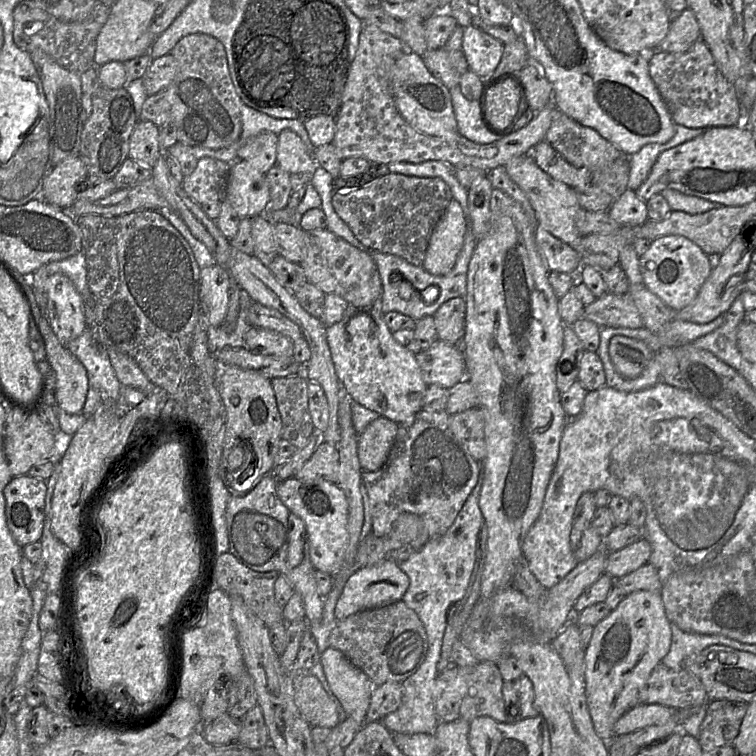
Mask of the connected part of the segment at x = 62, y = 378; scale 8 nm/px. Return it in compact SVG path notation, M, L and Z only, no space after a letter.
M53 332L45 336L48 361L56 374L57 405L70 414L81 413L89 389L87 371Z

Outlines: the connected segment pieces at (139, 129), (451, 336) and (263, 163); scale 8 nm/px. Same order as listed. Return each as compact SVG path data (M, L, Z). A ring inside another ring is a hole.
M139 120L130 136L128 157L153 167L161 155L159 127L152 121Z
M464 297L451 298L434 313L438 341L461 344L464 336L466 302Z
M262 132L250 138L238 151L239 160L249 162L261 173L266 174L277 164L278 135Z

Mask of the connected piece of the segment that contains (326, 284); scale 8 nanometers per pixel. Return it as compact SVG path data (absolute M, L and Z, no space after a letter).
M327 229L305 231L305 257L299 263L307 282L324 294L335 294L357 307L372 306L381 299L381 277L374 260Z

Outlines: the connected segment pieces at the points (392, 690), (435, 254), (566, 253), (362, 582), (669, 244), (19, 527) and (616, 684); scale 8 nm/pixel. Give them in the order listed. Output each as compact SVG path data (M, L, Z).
M387 682L376 686L371 694L365 722L382 721L385 716L396 711L401 702L401 683Z
M452 199L432 231L422 267L432 275L451 271L467 230L468 220L460 204Z
M536 225L535 239L539 252L550 272L576 275L582 267L580 253L569 244Z
M385 560L377 564L363 566L356 570L345 582L334 609L336 620L342 620L357 612L379 608L402 600L410 580L399 568L399 563Z
M663 235L651 242L649 249L639 257L644 286L658 296L674 311L689 305L696 298L700 288L710 275L714 258L705 253L692 240L681 235Z
M29 474L12 477L4 487L7 525L20 547L40 541L46 492L46 480Z
M636 591L628 594L610 614L600 621L593 631L585 655L585 691L588 709L597 735L604 741L614 737L614 725L628 710L638 705L638 695L653 669L669 653L672 628L661 592Z

